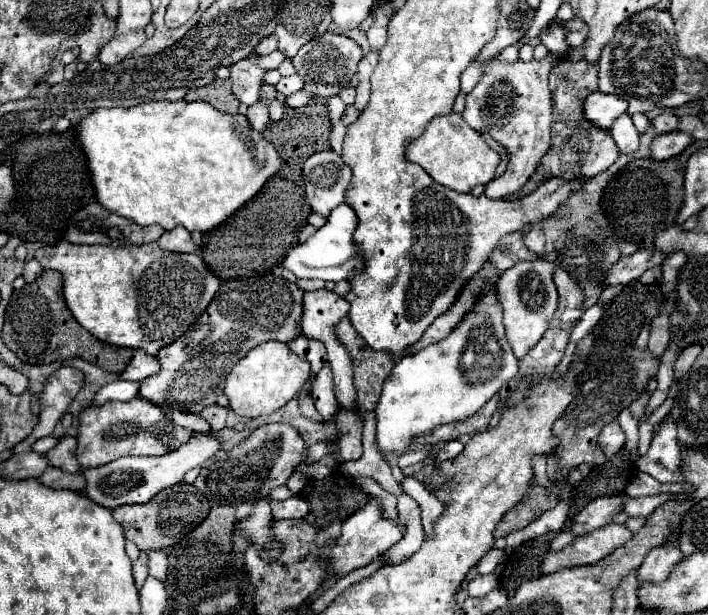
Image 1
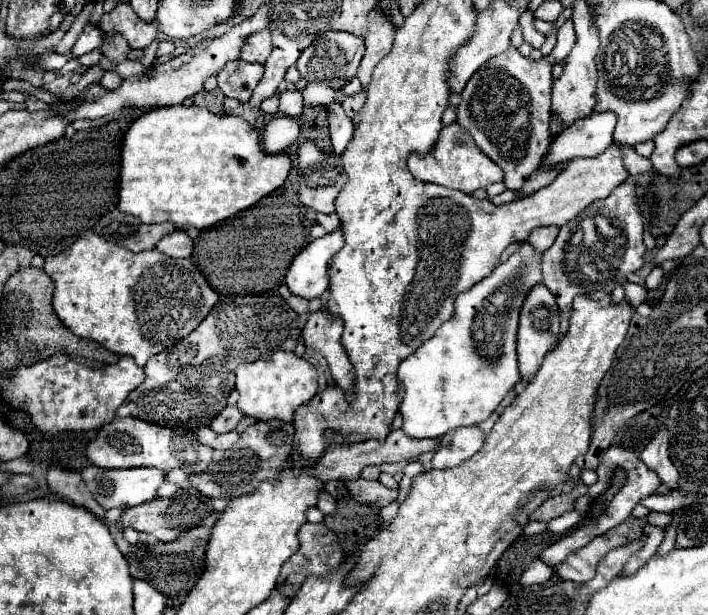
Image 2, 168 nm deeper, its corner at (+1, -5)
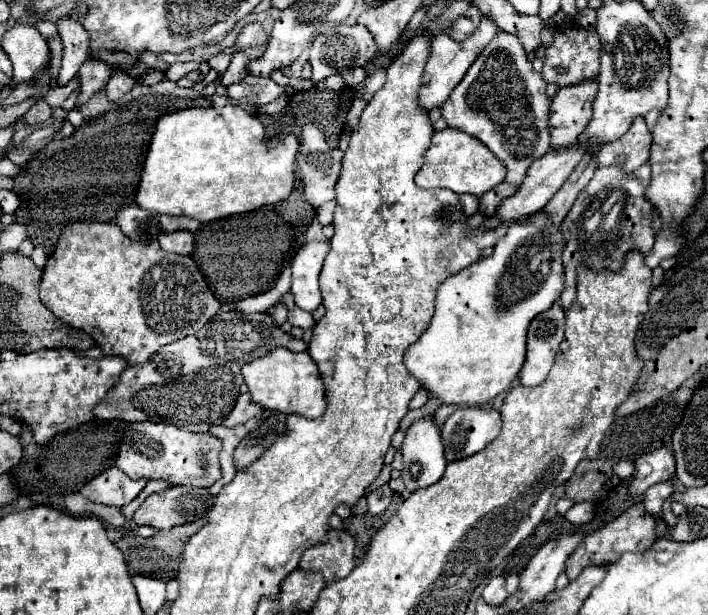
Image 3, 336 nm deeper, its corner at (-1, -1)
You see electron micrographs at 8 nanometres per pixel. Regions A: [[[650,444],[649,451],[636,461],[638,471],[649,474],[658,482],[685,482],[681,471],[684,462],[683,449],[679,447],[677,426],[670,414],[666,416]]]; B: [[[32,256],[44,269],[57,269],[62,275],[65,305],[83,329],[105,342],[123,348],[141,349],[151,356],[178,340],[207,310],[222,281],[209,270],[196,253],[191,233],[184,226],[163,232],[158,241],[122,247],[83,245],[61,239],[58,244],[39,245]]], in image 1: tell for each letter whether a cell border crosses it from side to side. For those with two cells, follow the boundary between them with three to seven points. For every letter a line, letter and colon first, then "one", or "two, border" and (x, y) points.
A: one
B: two, border (156, 242), (163, 249), (170, 251), (195, 253)

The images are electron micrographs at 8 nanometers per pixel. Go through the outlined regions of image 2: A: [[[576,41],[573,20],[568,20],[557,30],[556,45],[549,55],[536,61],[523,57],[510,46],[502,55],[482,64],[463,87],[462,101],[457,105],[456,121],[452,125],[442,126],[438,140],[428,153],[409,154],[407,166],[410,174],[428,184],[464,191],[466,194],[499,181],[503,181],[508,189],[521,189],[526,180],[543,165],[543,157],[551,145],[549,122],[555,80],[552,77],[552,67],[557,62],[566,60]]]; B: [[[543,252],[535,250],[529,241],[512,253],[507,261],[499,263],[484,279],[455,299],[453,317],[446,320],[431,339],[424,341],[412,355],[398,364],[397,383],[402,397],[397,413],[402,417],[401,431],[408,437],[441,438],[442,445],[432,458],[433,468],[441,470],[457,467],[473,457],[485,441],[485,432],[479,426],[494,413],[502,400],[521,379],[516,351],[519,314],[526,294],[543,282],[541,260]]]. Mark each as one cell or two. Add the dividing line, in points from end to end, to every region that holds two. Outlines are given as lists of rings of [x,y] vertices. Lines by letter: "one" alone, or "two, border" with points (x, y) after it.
A: two, border (454, 122), (461, 124), (474, 142), (501, 169), (503, 180)
B: two, border (478, 426), (471, 425), (453, 428), (441, 438)

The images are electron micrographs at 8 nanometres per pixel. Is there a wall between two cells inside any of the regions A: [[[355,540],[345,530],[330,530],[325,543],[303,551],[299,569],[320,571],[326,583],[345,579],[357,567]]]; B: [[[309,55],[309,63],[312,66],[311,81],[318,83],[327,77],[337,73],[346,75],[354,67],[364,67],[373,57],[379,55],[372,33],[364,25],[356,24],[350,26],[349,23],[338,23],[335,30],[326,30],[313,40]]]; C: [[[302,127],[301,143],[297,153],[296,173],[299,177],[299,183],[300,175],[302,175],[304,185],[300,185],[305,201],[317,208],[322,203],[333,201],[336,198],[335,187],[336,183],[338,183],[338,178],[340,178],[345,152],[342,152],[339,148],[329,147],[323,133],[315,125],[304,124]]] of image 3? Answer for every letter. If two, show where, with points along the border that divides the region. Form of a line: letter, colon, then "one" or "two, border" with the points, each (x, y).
A: one
B: one
C: one

